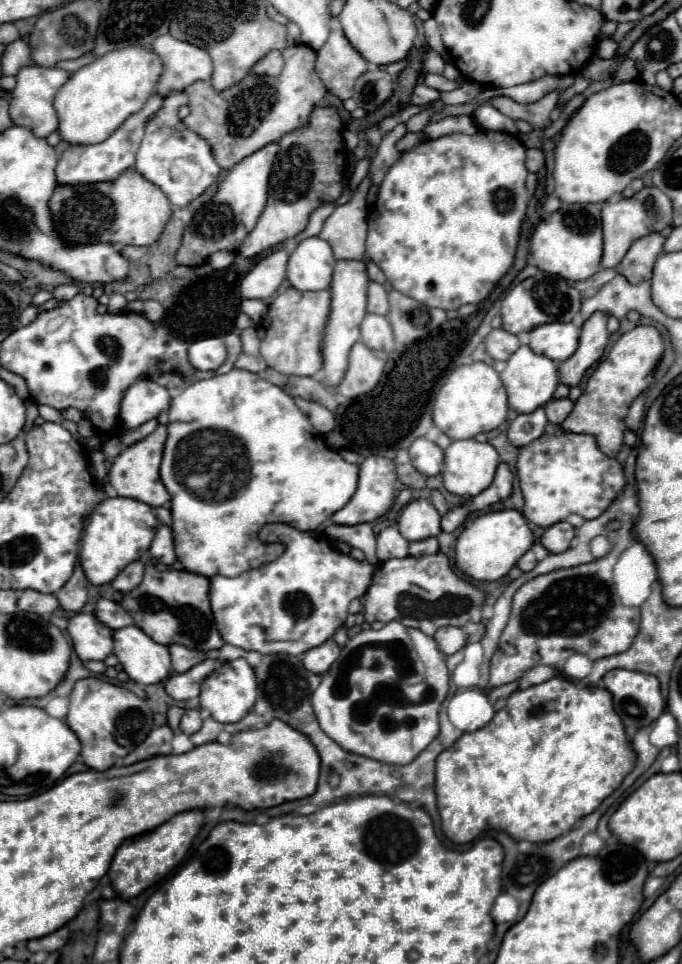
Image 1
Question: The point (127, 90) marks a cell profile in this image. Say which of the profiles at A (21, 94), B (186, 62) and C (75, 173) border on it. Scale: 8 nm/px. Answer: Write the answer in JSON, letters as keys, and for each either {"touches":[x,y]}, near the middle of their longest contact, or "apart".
{"A":{"touches":[53,103]},"B":{"touches":[161,65]},"C":{"touches":[116,129]}}

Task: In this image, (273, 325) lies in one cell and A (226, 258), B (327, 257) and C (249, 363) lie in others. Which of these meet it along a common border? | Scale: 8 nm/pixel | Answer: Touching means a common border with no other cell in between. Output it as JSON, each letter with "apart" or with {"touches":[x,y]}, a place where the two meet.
{"A":"apart","B":{"touches":[308,291]},"C":{"touches":[261,354]}}

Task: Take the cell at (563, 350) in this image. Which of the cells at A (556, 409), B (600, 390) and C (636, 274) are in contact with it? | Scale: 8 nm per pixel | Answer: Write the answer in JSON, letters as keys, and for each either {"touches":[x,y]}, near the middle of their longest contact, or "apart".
{"A":"apart","B":"apart","C":"apart"}

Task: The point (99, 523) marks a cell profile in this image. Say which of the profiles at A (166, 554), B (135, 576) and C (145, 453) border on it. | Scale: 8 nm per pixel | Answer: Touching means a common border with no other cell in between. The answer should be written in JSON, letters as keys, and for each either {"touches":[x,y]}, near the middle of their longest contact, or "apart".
{"A":{"touches":[152,539]},"B":{"touches":[122,569]},"C":{"touches":[135,499]}}

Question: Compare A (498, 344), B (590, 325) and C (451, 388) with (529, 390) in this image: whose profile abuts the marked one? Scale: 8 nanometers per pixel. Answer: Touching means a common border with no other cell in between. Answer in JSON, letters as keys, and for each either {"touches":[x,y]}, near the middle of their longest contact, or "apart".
{"A":{"touches":[514,351]},"B":{"touches":[558,373]},"C":{"touches":[506,393]}}

